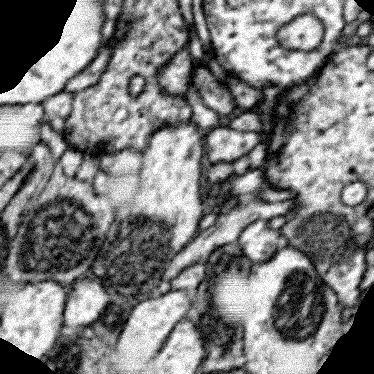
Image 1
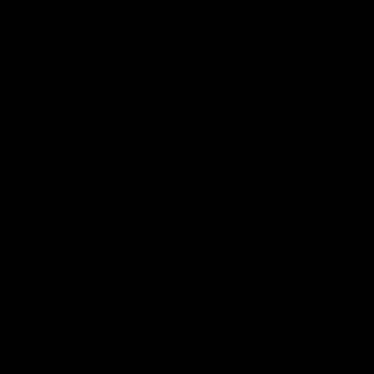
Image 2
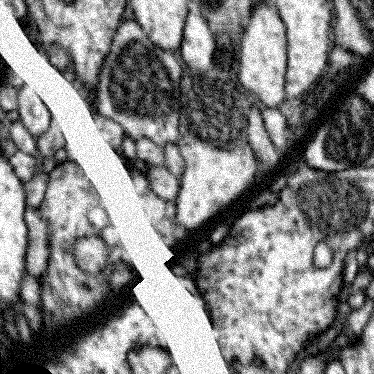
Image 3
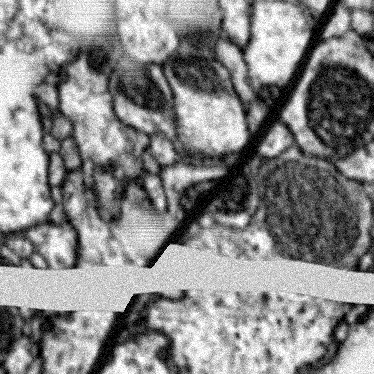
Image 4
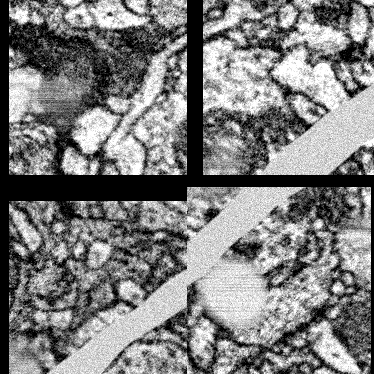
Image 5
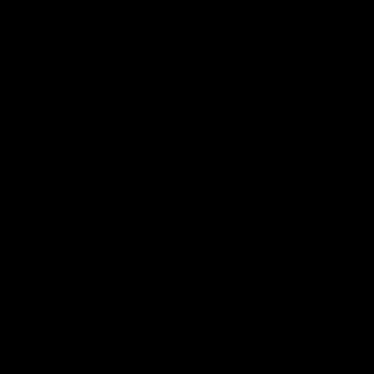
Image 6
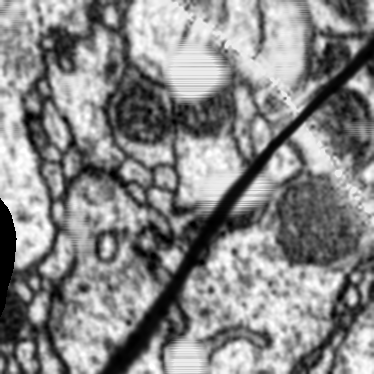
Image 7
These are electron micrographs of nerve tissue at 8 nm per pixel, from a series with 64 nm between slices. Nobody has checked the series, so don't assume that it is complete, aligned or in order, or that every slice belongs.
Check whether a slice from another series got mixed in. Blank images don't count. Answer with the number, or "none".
5

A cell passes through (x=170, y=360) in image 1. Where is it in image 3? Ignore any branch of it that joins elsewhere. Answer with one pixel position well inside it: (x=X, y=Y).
(x=308, y=16)

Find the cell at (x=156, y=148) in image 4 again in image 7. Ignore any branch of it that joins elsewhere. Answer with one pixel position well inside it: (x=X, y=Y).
(x=165, y=176)

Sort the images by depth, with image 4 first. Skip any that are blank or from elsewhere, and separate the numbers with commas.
4, 7, 3, 1

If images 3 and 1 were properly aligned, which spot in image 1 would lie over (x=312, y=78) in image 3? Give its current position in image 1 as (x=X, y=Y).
(x=199, y=339)

